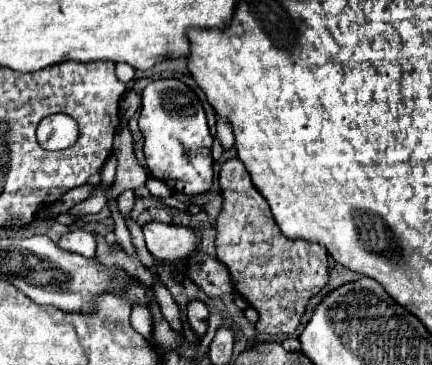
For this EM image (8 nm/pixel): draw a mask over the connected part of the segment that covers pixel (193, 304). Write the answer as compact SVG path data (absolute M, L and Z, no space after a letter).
M190 299L186 315L188 315L190 327L194 329L194 333L198 337L202 337L206 333L206 327L208 327L208 307L206 307L206 303L202 303L198 299Z

